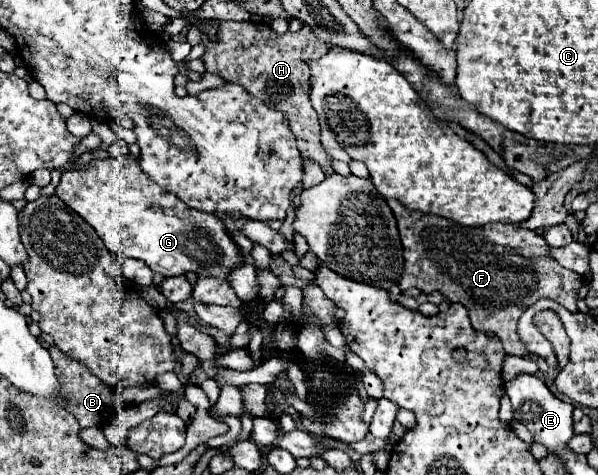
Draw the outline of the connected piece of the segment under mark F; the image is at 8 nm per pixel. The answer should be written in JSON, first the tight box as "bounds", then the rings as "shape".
{"bounds":[386,198,582,332],"shape":[[[388,198],[386,202],[398,220],[400,240],[404,246],[406,272],[400,280],[402,290],[410,290],[416,286],[422,288],[422,278],[424,278],[424,288],[422,288],[424,292],[440,290],[448,300],[464,304],[470,312],[472,326],[482,326],[484,332],[504,332],[504,326],[516,326],[524,308],[540,298],[556,298],[556,302],[568,306],[570,312],[578,310],[576,298],[578,298],[578,288],[582,286],[582,276],[572,270],[566,270],[550,256],[550,246],[542,234],[536,234],[534,230],[522,228],[518,224],[500,224],[500,222],[470,228],[458,222],[450,222],[448,218],[404,210],[404,206],[400,206],[400,202],[396,202],[394,198]]]}

